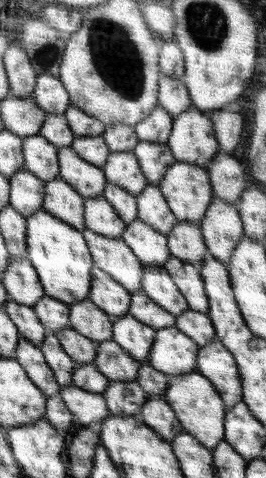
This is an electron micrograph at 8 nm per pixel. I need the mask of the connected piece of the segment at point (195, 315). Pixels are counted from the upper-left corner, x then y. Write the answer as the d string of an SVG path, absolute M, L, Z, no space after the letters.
M189 309L176 317L175 325L183 334L192 338L200 348L216 340L216 332L207 313Z

